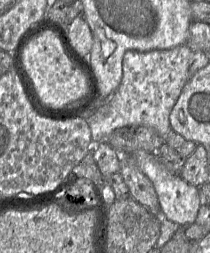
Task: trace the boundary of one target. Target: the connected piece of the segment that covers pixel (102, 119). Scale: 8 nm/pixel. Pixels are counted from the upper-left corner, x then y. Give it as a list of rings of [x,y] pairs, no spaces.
[[[186,44],[171,49],[158,49],[158,50],[151,50],[151,51],[138,51],[138,50],[126,51],[122,60],[122,72],[123,72],[122,80],[116,92],[109,98],[109,100],[104,106],[100,107],[98,110],[96,109],[94,113],[90,115],[85,115],[83,117],[88,122],[89,128],[91,130],[91,139],[93,143],[104,143],[104,141],[111,135],[113,131],[126,126],[151,127],[164,139],[164,143],[165,143],[165,137],[171,131],[170,120],[169,120],[170,113],[174,105],[176,104],[184,85],[189,80],[188,69],[189,69],[189,62],[190,62],[192,52],[193,51]]]

